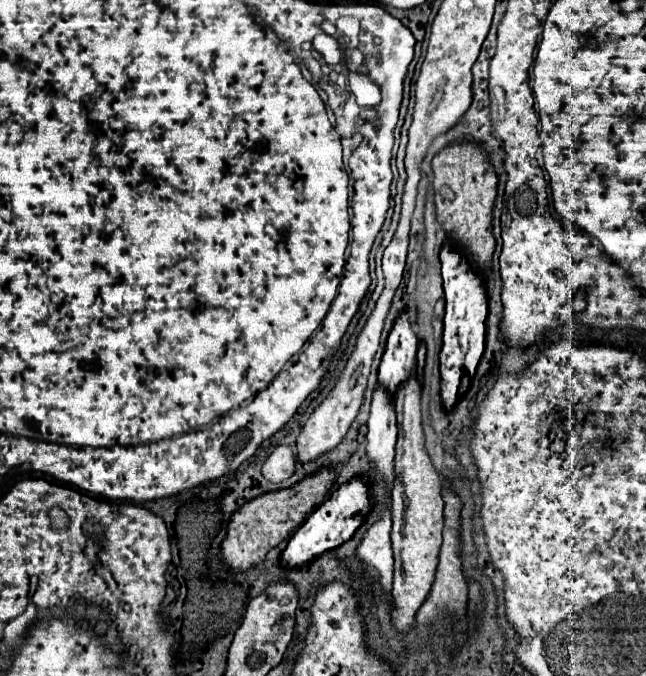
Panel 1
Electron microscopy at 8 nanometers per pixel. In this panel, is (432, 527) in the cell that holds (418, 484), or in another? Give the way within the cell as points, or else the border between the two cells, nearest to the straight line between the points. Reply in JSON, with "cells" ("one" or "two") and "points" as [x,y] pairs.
{"cells":"one","points":[[418,508]]}

